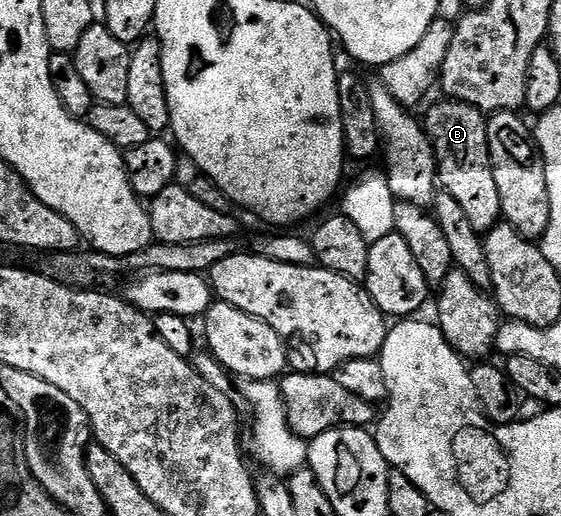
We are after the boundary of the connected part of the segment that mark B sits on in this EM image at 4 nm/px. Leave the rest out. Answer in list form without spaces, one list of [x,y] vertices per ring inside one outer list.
[[[447,97],[441,100],[422,119],[422,126],[436,151],[439,186],[458,200],[474,229],[487,233],[502,219],[502,197],[498,197],[488,148],[488,119],[485,112],[474,105]]]

